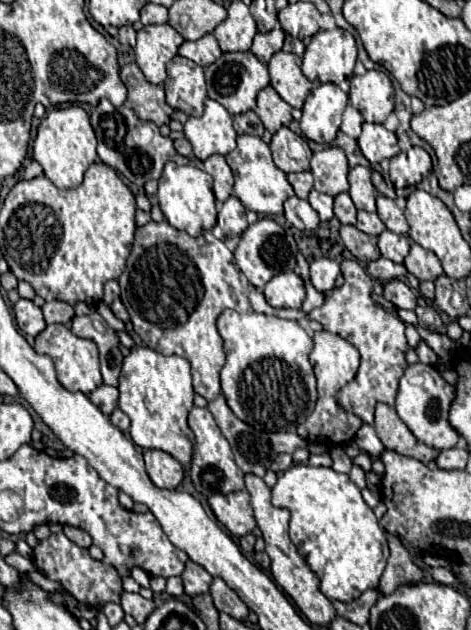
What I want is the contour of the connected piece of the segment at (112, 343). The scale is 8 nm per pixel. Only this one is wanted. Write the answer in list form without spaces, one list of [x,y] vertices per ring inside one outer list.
[[[91,312],[87,316],[75,316],[71,330],[75,336],[89,338],[97,344],[99,358],[101,358],[103,384],[117,388],[119,376],[121,376],[121,366],[123,366],[119,334],[97,312]]]

